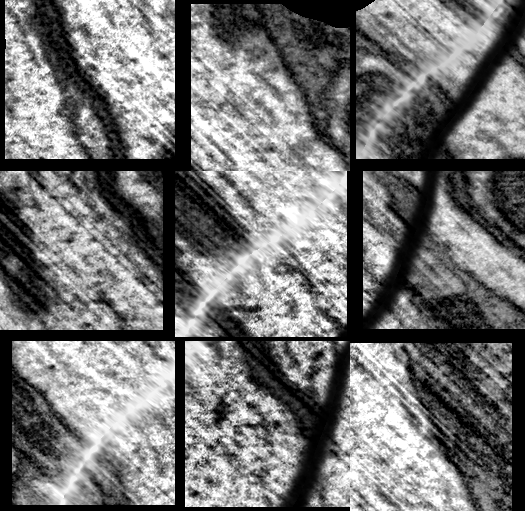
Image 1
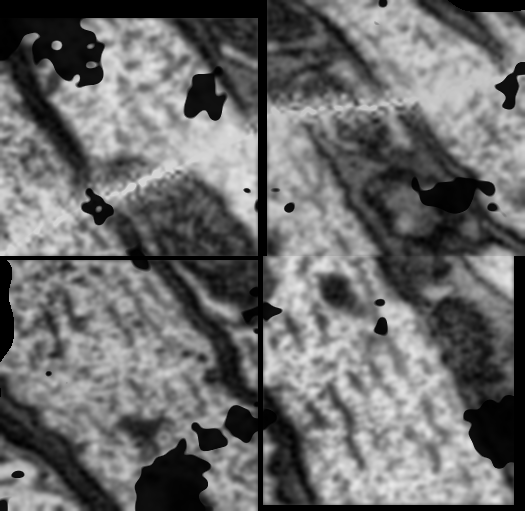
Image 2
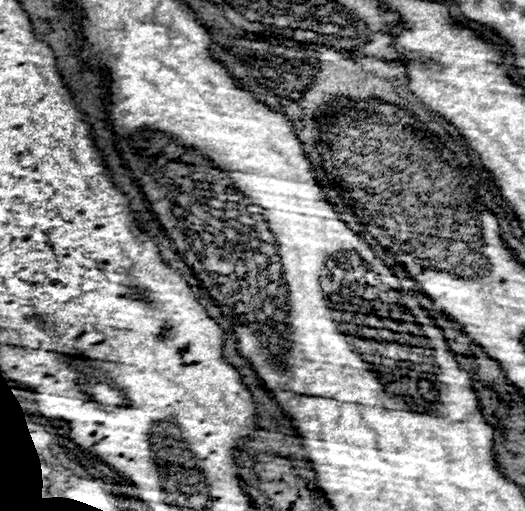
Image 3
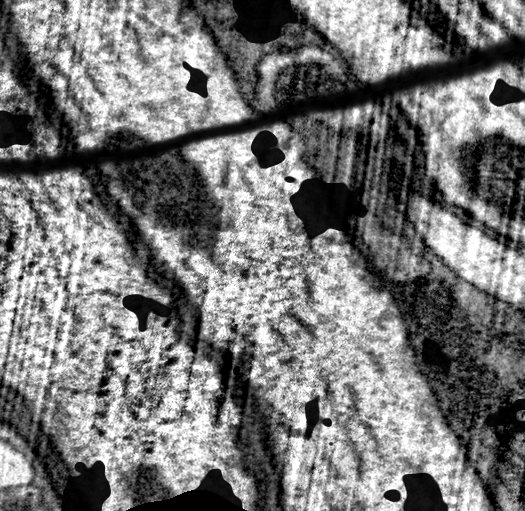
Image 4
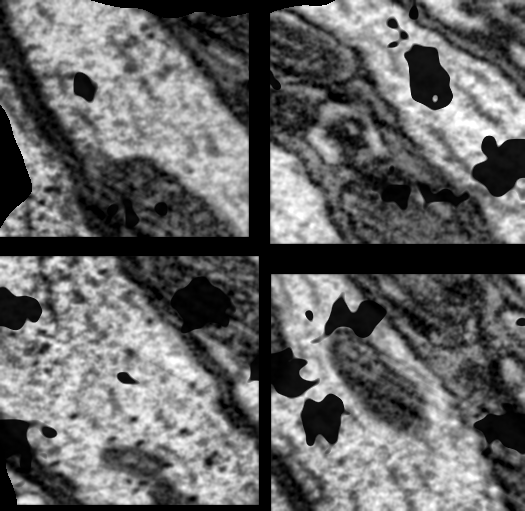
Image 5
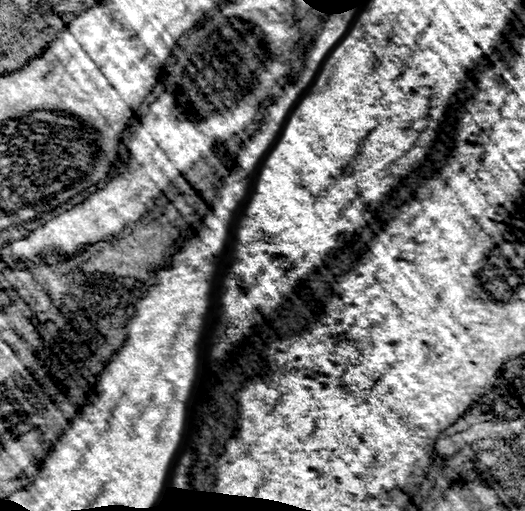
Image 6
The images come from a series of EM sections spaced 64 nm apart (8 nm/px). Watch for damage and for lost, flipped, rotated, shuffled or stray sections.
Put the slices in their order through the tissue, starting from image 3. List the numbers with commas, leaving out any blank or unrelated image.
3, 5, 2, 4, 1, 6

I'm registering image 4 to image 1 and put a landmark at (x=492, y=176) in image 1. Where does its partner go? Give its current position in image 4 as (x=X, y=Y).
(x=447, y=143)

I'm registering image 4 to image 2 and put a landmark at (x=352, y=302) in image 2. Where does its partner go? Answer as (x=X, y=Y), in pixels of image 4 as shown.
(x=316, y=276)

